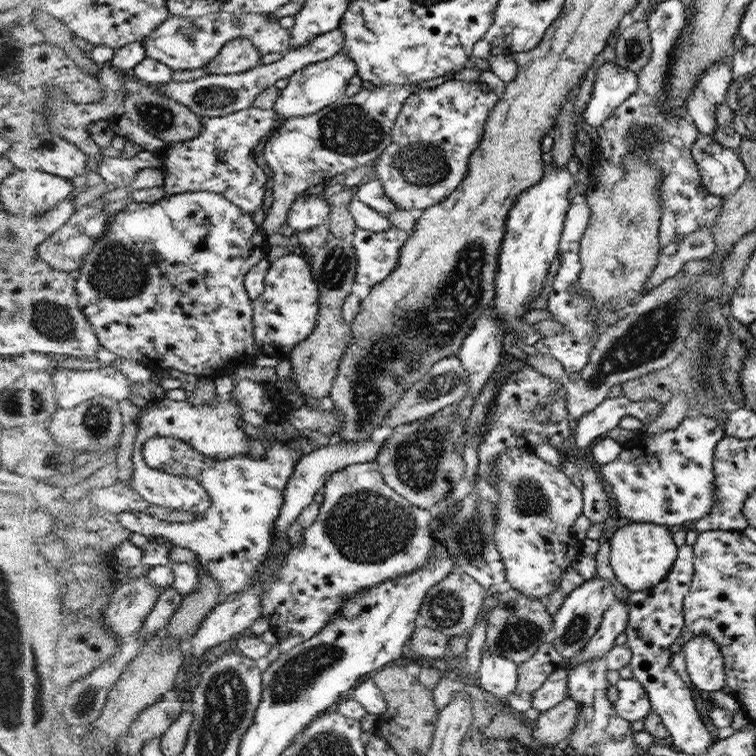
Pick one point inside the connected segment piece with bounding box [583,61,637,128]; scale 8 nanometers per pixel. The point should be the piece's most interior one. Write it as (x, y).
(613, 85)

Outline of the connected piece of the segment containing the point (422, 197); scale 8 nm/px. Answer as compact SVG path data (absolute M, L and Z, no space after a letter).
M453 78L436 87L412 93L402 105L401 114L393 127L390 146L374 161L376 171L371 178L382 184L386 197L403 211L422 212L444 201L457 190L469 174L470 158L474 151L480 148L485 135L486 121L499 100L495 92L483 88L478 82L468 83Z

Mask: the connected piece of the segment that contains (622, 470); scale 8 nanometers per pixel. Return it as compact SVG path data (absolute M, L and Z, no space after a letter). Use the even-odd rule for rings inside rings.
M706 415L686 416L675 429L652 437L643 435L642 429L636 433L636 439L624 444L617 459L599 466L615 502L615 512L623 523L672 527L710 514L717 500L713 458L717 442L726 436L724 425Z

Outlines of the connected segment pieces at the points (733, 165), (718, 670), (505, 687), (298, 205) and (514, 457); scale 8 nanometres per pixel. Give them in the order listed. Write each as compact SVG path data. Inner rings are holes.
M700 135L692 156L701 171L701 182L710 195L726 197L745 184L748 170L738 152L722 146L712 135Z
M696 635L684 645L686 671L692 684L707 698L716 690L726 690L725 656L718 644L706 635Z
M486 644L482 653L478 670L479 686L506 702L517 688L517 665L509 659L490 653Z
M301 193L291 206L287 228L290 233L312 230L328 222L329 202L319 196Z
M507 448L493 464L497 476L499 502L497 502L498 525L495 528L495 543L501 551L505 563L505 579L507 584L528 596L528 599L542 601L556 591L562 572L573 568L576 554L580 551L581 541L574 538L572 524L582 514L582 493L564 475L561 470L546 463L542 458L530 451L530 448Z

